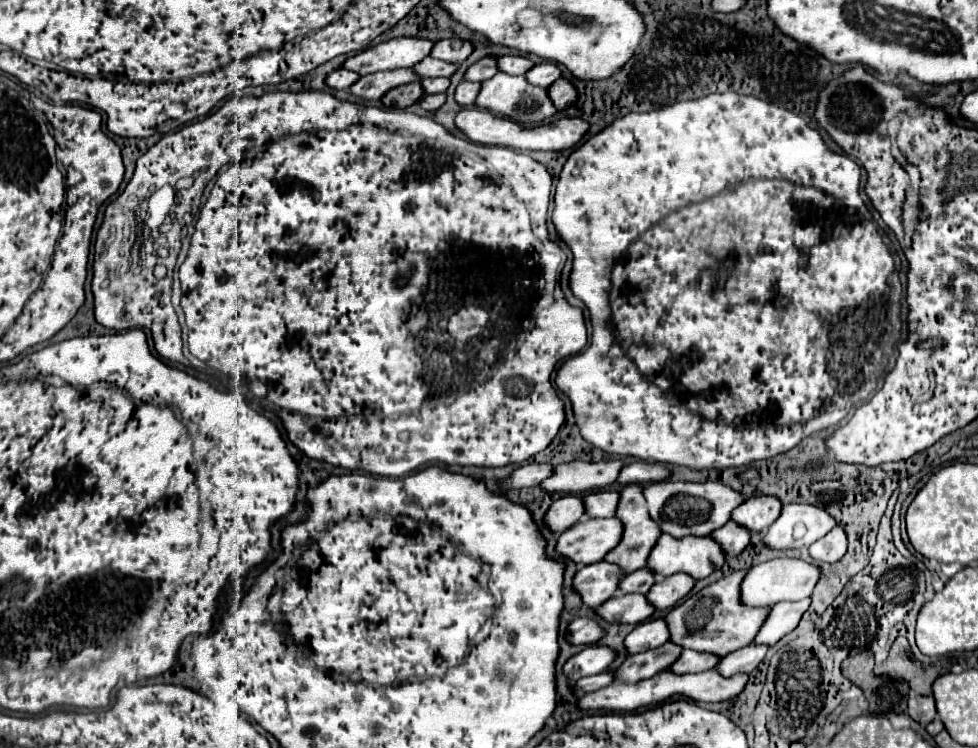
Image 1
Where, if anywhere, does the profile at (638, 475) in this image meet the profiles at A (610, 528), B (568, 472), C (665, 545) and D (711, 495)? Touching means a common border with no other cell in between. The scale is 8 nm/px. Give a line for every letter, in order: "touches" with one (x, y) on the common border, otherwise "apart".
A: apart
B: touches (619, 473)
C: apart
D: touches (653, 481)

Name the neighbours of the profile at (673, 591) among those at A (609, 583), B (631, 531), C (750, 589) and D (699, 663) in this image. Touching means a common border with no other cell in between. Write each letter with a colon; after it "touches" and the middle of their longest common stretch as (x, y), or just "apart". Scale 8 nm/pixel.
A: apart
B: apart
C: apart
D: apart

